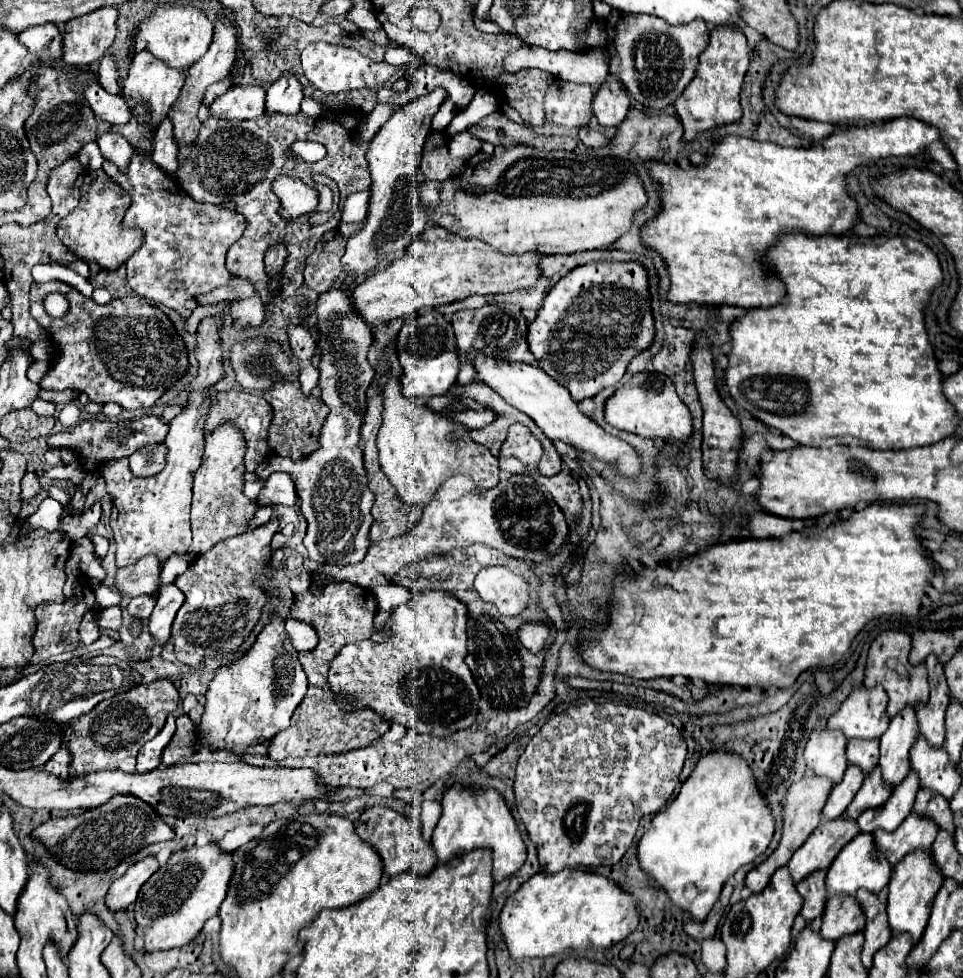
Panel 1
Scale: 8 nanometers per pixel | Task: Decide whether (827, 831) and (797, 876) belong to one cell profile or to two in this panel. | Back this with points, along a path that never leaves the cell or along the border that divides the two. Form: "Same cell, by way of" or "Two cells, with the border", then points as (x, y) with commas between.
Same cell, by way of (812, 857)

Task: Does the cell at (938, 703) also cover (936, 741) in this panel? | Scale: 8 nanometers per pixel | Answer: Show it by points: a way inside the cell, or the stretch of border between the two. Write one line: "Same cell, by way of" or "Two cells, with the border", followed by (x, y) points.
Same cell, by way of (929, 735)

